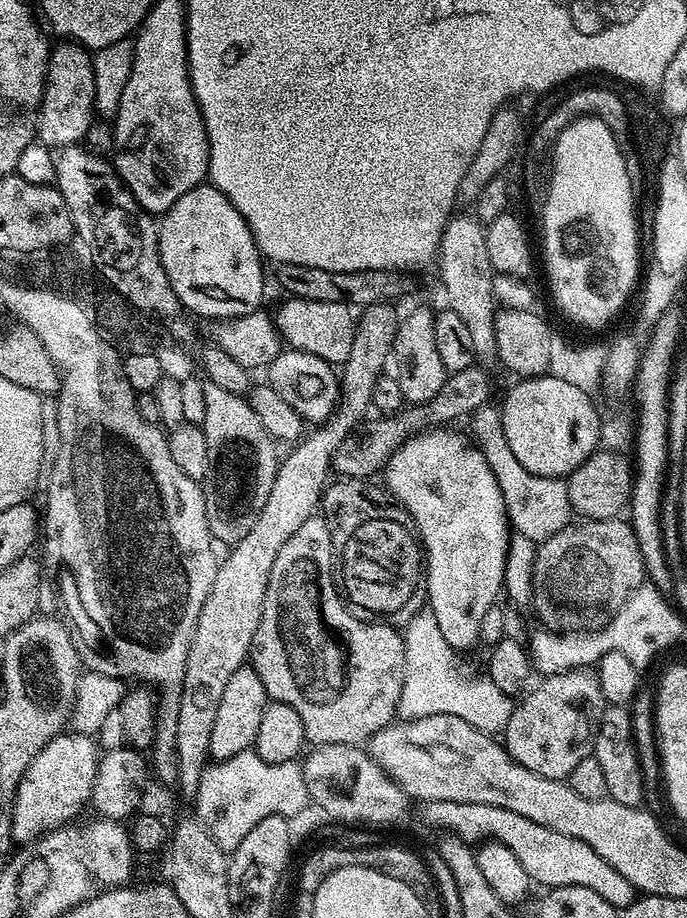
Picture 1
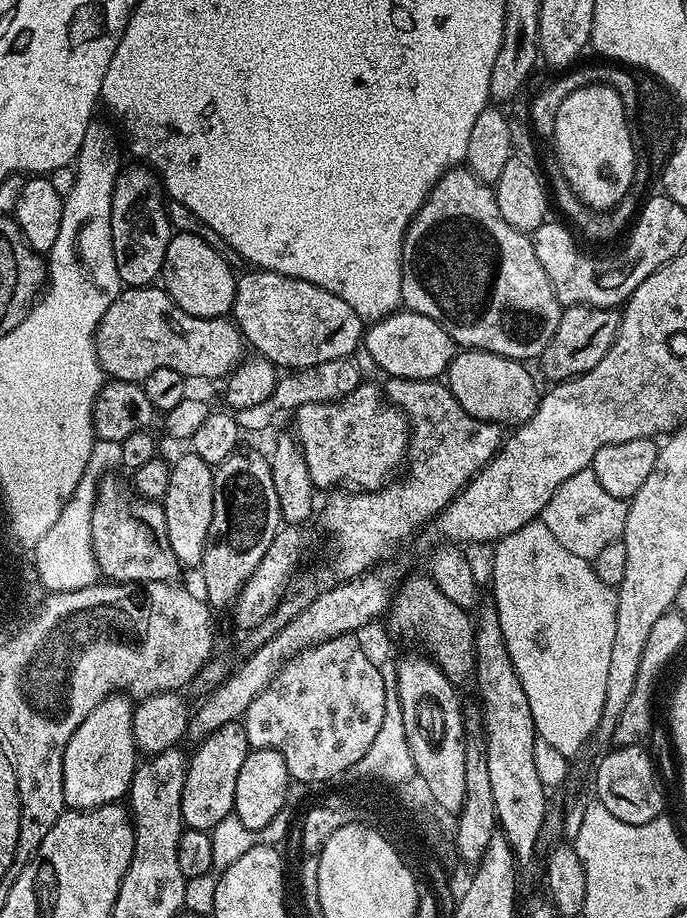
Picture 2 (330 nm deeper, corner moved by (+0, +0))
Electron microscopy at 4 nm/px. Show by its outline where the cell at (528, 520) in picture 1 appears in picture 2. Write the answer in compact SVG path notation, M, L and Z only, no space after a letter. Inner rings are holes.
M591 467L566 478L566 482L556 488L550 502L546 502L542 513L550 534L554 534L570 554L578 554L589 562L595 560L604 547L617 543L623 537L627 518L628 504L606 491L598 478L594 478Z

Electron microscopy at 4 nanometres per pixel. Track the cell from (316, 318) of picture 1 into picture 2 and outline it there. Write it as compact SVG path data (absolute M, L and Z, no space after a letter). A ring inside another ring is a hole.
M248 270L236 282L236 297L232 303L231 315L234 323L244 335L249 345L256 347L255 351L264 359L275 364L280 370L295 370L318 366L319 363L330 362L331 359L351 357L355 348L361 347L366 331L365 321L340 296L330 294L318 286L293 276L283 276L277 272L263 270Z

